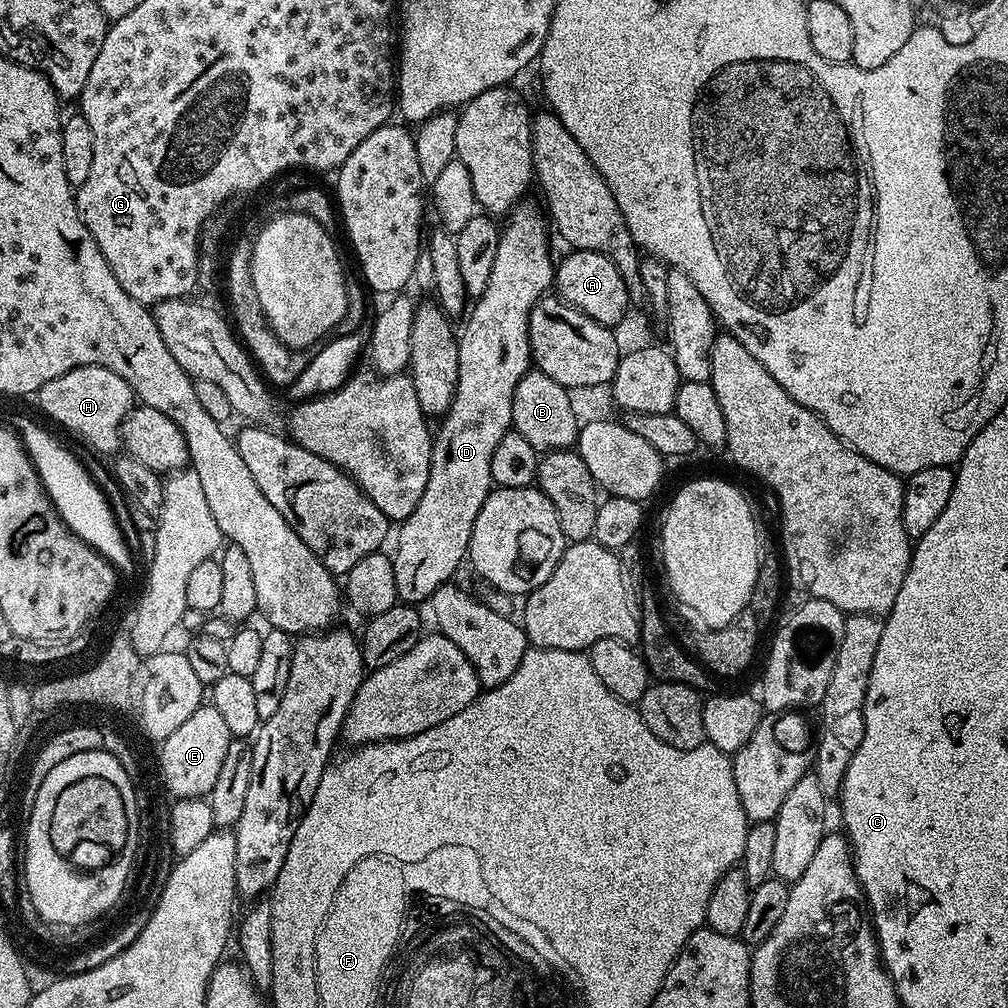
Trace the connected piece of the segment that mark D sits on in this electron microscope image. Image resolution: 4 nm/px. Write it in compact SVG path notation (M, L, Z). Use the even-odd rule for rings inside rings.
M521 202L507 213L505 220L508 221L500 228L498 251L494 257L494 267L490 269L490 278L486 281L486 290L475 297L463 321L464 329L459 329L458 386L452 405L439 421L440 429L435 429L434 432L430 478L426 482L426 490L422 490L422 498L418 498L418 506L399 525L396 552L391 553L391 558L396 595L409 605L419 605L419 600L427 601L455 577L452 575L459 570L460 563L465 563L470 534L474 530L474 518L478 518L482 502L486 502L494 487L490 474L490 458L494 458L494 446L498 446L498 442L502 442L502 438L512 428L514 390L518 390L518 382L522 382L522 378L533 367L528 323L536 304L547 297L553 287L556 264L552 260L552 248L548 245L549 221L539 203L528 203Z

